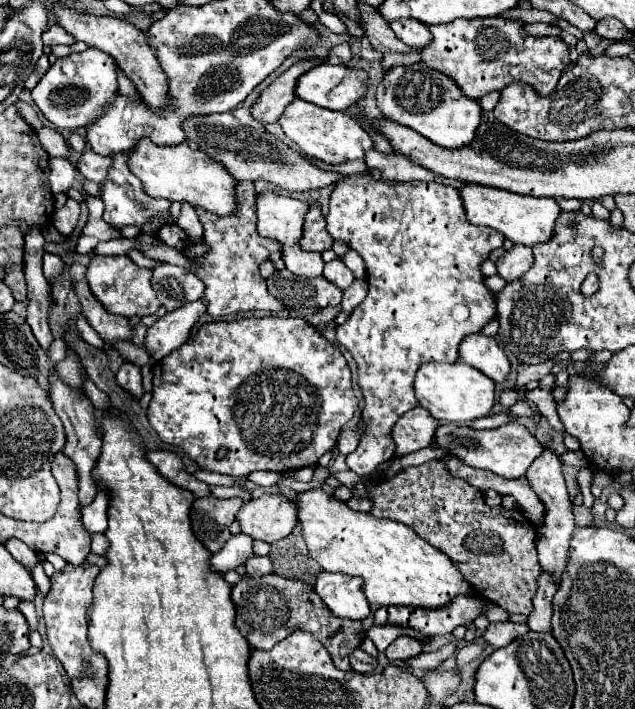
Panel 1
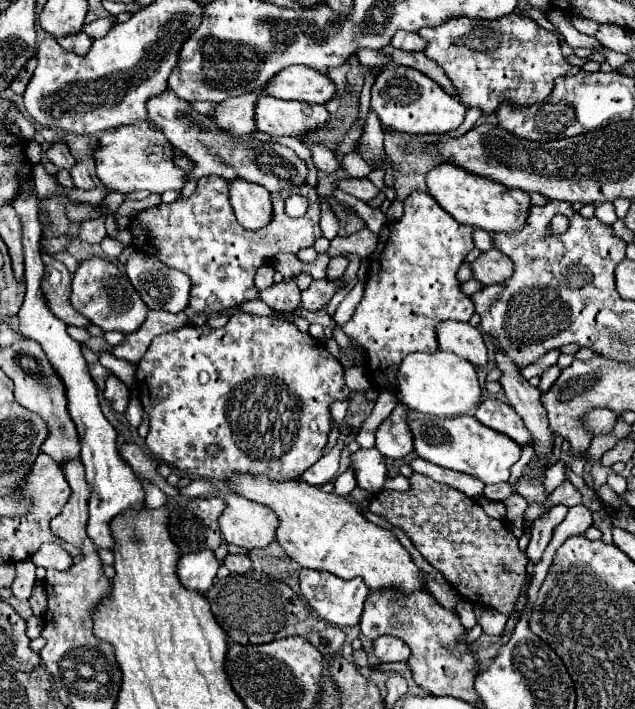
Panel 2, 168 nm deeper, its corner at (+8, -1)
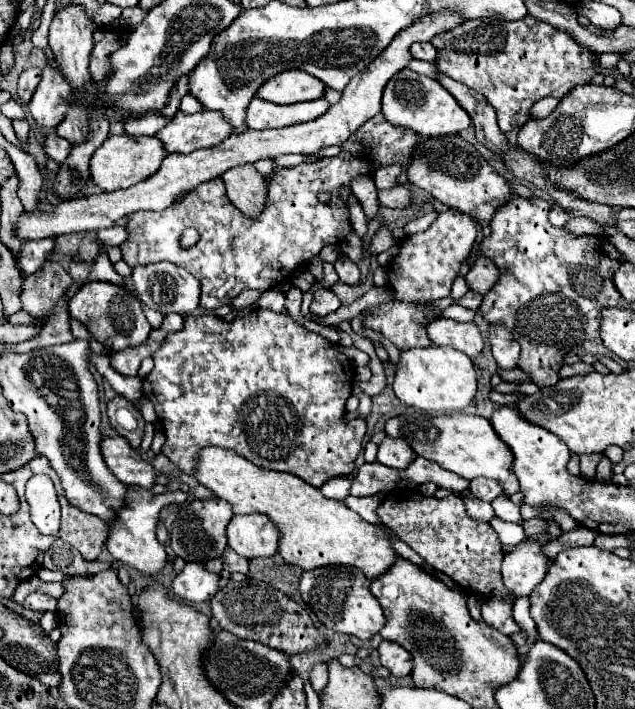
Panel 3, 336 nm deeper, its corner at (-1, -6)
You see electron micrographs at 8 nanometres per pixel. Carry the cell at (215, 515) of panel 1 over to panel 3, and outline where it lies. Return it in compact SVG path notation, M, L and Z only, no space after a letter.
M218 498L192 500L192 502L182 504L172 522L172 530L170 530L170 546L172 546L174 554L184 558L186 562L196 562L196 564L218 558L228 546L226 526L232 516L234 516L234 512L232 512L230 504L226 504L224 500L218 500Z

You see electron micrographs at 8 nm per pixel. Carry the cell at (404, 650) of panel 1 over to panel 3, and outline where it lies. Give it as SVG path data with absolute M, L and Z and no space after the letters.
M382 640L382 644L378 646L378 654L380 654L380 664L386 666L392 672L392 676L404 678L404 676L410 674L410 670L412 670L412 658L396 642Z

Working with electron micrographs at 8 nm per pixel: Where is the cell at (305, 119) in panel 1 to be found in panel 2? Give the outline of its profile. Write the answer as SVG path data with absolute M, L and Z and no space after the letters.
M263 97L255 109L257 129L275 137L305 137L329 123L329 111L323 105L301 101L281 101Z

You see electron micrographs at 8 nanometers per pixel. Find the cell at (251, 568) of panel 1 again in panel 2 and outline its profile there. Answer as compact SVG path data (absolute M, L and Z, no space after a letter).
M227 555L225 557L225 563L223 563L229 571L233 573L247 573L251 571L251 559L247 555Z

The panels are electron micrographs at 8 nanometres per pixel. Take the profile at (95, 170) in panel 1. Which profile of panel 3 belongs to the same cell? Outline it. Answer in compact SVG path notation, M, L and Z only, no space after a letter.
M46 134L42 146L44 146L46 156L56 160L56 162L64 162L70 154L70 142L62 140L58 134Z

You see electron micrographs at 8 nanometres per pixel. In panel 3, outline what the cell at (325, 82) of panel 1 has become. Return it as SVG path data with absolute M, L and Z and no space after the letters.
M288 70L266 80L266 84L258 88L256 96L274 104L296 104L322 98L324 88L326 86L318 78L302 70Z

